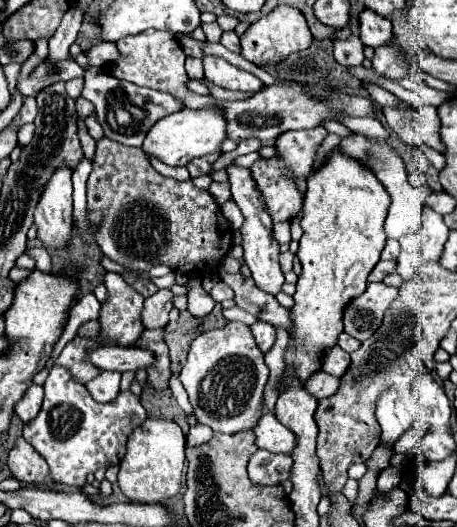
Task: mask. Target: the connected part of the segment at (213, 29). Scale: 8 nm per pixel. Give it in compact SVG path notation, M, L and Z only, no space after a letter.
M218 22L202 24L200 28L204 30L204 34L206 34L206 40L208 40L208 42L218 42L218 40L220 40L220 36L222 36L222 28L218 26Z

